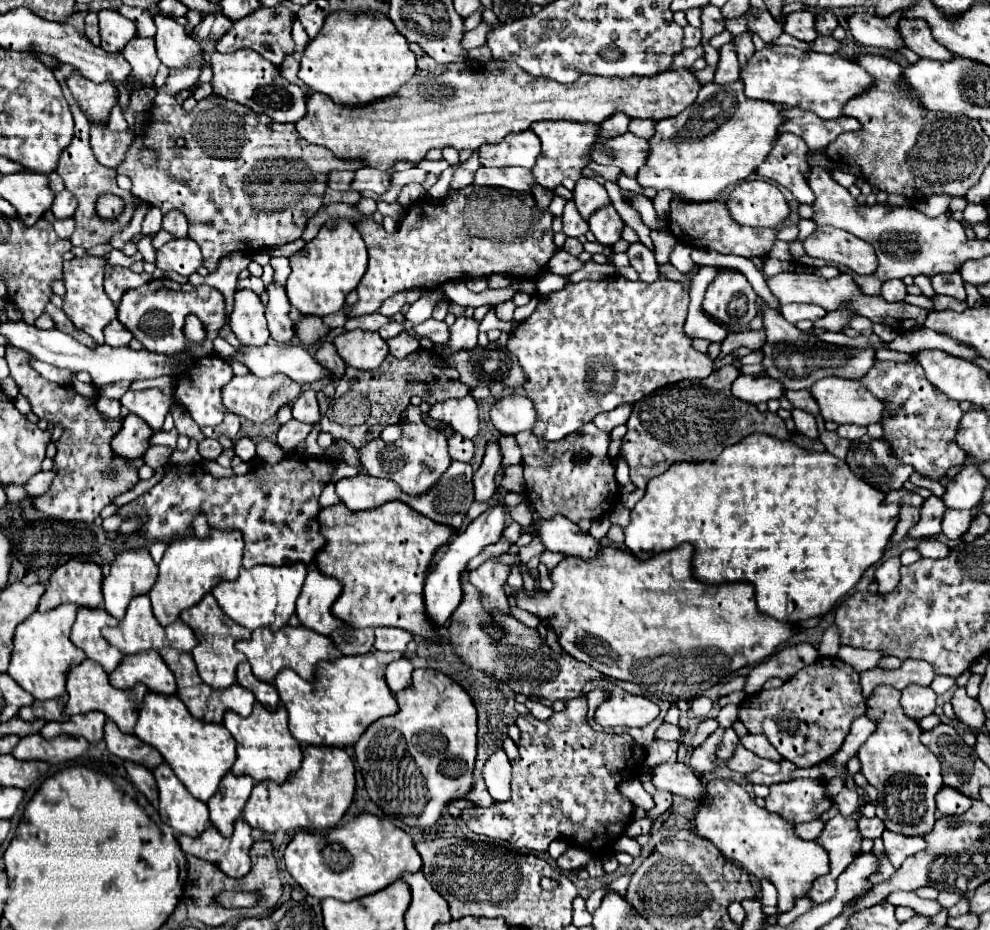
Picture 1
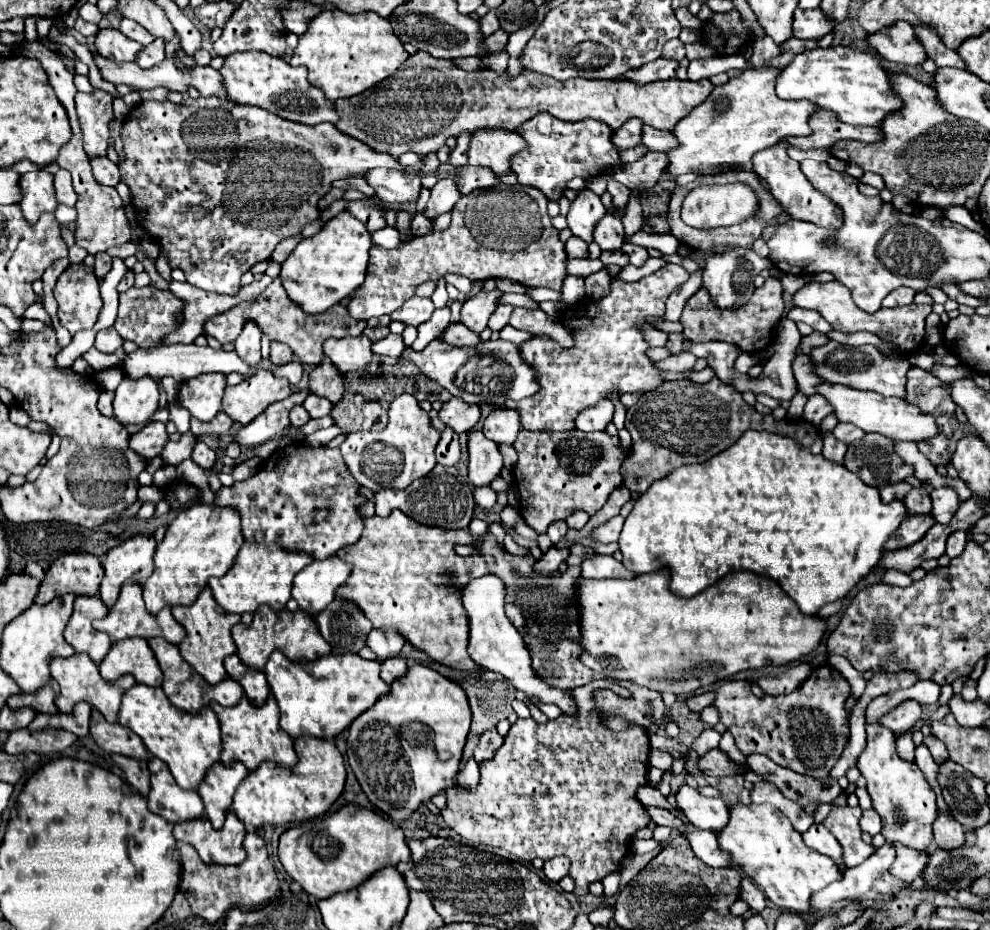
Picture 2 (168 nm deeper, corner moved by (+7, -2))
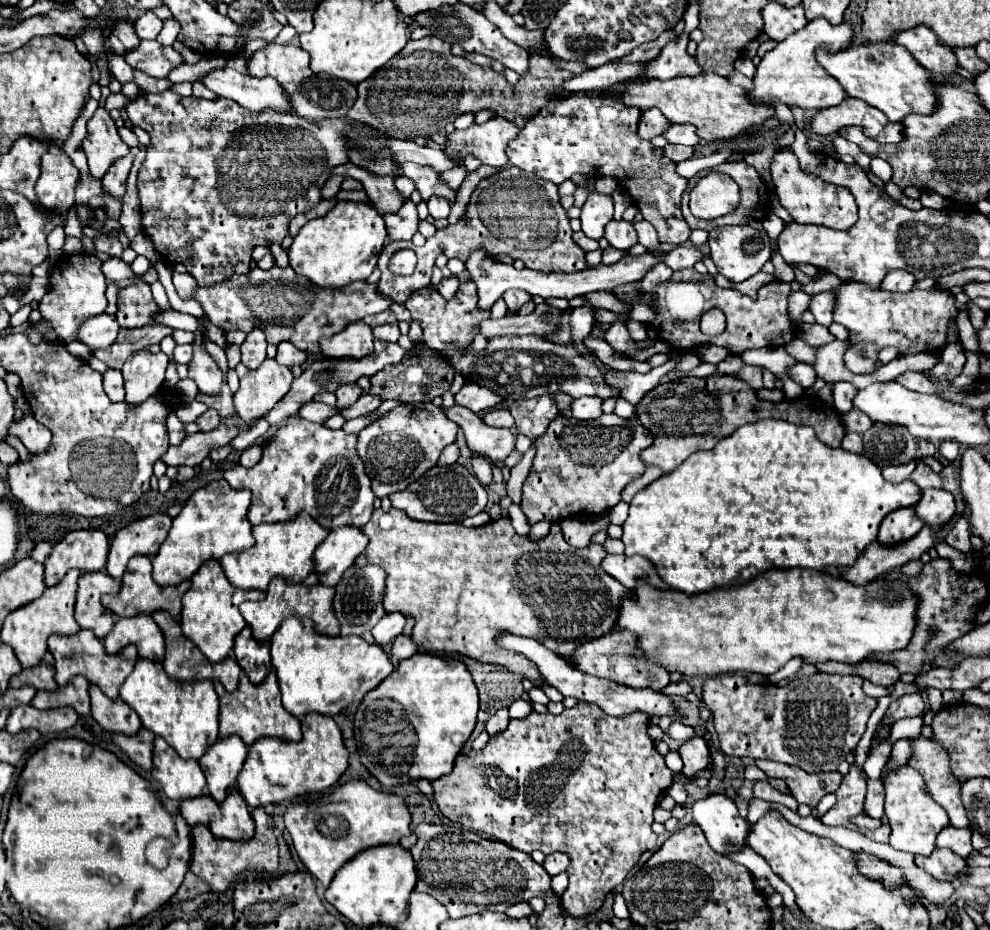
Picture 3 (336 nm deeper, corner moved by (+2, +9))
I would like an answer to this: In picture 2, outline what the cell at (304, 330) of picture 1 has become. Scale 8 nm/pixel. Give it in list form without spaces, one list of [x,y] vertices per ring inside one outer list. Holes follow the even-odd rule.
[[[275,278],[253,302],[241,302],[237,306],[233,306],[227,312],[215,314],[205,322],[205,332],[213,338],[217,338],[221,344],[225,342],[235,342],[237,336],[241,334],[241,328],[245,322],[255,322],[263,334],[269,340],[275,342],[289,342],[291,340],[291,350],[293,354],[303,362],[303,364],[311,364],[311,366],[319,366],[323,362],[323,342],[327,338],[345,338],[349,334],[361,334],[367,326],[365,320],[355,320],[349,316],[347,306],[335,304],[333,308],[329,308],[329,312],[321,312],[321,314],[305,314],[301,306],[293,304],[289,299],[281,278]]]

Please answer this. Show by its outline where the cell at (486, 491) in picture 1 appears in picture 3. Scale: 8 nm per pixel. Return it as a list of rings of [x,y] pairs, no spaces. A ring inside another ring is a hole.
[[[454,405],[450,411],[446,411],[446,415],[462,427],[468,449],[474,455],[486,457],[492,463],[496,463],[504,461],[514,449],[514,435],[516,435],[514,429],[492,429],[482,421],[480,415],[460,405]]]

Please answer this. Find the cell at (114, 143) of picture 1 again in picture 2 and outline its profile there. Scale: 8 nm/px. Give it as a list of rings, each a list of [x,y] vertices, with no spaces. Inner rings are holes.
[[[109,158],[101,160],[91,160],[91,166],[93,166],[93,176],[99,184],[105,184],[105,186],[117,186],[121,182],[121,172],[117,168],[117,164],[113,164]]]

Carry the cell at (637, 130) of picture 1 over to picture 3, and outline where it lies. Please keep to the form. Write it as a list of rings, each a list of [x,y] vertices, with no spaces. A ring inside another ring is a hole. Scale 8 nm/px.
[[[670,125],[670,129],[666,129],[664,137],[668,139],[668,143],[680,143],[680,145],[700,143],[694,125]]]

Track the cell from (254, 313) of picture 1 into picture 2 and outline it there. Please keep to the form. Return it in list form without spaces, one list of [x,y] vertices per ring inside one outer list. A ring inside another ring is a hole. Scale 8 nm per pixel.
[[[249,322],[243,326],[241,336],[235,340],[235,352],[239,354],[239,358],[249,364],[249,366],[257,366],[261,362],[261,330],[257,328],[257,324]]]

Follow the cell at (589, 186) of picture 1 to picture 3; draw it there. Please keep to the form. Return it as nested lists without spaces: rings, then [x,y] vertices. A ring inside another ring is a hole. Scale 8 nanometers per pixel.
[[[590,193],[588,201],[582,205],[582,231],[590,239],[600,239],[604,235],[604,225],[612,219],[614,205],[612,197],[602,195],[602,193]]]

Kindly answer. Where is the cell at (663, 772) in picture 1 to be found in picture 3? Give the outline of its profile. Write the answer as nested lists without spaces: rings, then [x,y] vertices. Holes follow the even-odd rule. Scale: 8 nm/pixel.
[[[712,795],[712,799],[700,799],[692,805],[692,813],[694,813],[694,823],[698,823],[702,827],[710,847],[716,853],[724,855],[728,851],[736,851],[746,845],[746,835],[748,835],[750,823],[740,817],[734,801],[728,795]]]

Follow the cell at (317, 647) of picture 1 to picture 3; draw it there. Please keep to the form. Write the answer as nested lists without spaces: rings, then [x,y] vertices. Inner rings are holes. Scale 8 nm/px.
[[[274,579],[266,589],[266,599],[258,601],[258,603],[252,603],[252,601],[242,603],[240,613],[246,619],[248,627],[252,629],[252,635],[254,635],[256,641],[268,641],[286,617],[310,619],[318,633],[328,635],[328,637],[338,637],[340,623],[332,613],[332,597],[334,597],[332,587],[324,587],[324,585],[314,585],[314,587],[286,585],[282,579]]]

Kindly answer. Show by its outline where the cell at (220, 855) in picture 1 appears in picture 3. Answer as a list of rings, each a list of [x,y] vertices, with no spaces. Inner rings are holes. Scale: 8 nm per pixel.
[[[234,789],[222,803],[214,803],[214,799],[206,795],[184,799],[180,811],[188,825],[206,825],[216,839],[246,841],[254,835],[254,821],[248,805]]]

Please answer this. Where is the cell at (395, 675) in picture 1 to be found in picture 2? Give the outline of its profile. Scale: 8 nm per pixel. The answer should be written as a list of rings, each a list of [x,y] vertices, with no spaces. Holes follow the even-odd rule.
[[[391,656],[387,660],[383,660],[381,664],[381,678],[391,684],[395,678],[403,676],[407,672],[407,660],[403,656]]]

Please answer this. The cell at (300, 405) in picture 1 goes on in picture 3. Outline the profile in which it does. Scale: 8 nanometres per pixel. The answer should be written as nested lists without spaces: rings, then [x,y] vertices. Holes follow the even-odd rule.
[[[308,401],[306,405],[302,405],[302,409],[298,411],[300,417],[312,421],[312,423],[322,423],[326,417],[330,417],[334,413],[334,407],[328,407],[324,403],[316,403],[316,401]]]

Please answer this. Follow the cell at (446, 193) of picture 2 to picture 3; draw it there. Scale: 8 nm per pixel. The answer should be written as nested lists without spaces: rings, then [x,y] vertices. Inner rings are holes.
[[[432,197],[428,199],[428,211],[430,215],[436,219],[436,217],[448,217],[450,213],[450,203],[442,197]]]

